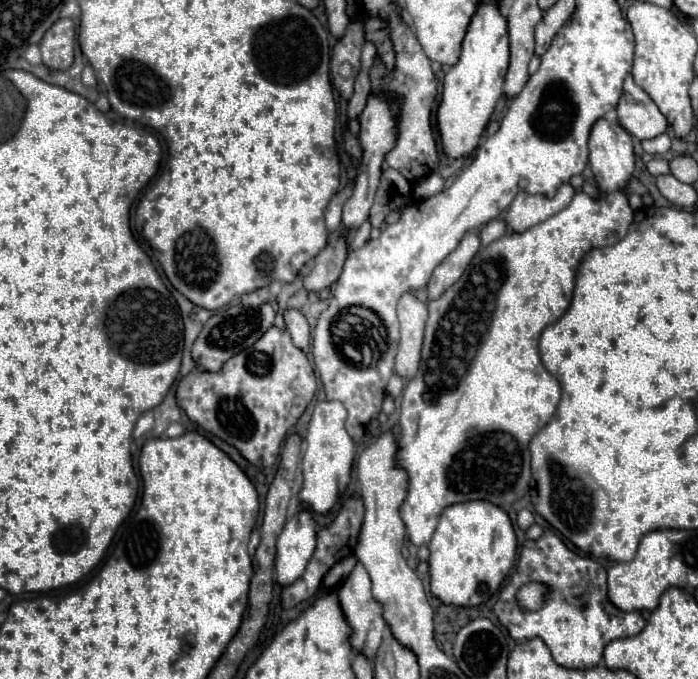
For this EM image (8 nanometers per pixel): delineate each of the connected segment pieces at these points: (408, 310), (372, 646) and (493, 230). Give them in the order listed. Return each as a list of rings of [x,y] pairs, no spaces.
[[[404,293],[398,299],[398,319],[400,319],[400,347],[394,369],[400,377],[412,379],[420,365],[424,325],[428,319],[426,303],[422,303],[414,293]]]
[[[356,563],[356,567],[348,575],[348,579],[342,583],[342,587],[338,587],[338,597],[342,603],[342,611],[354,631],[352,633],[352,647],[356,651],[362,651],[368,659],[374,659],[376,651],[380,647],[380,641],[382,641],[382,633],[386,629],[386,621],[382,617],[382,603],[372,597],[372,581],[370,581],[370,575],[364,569],[364,565]]]
[[[502,219],[490,221],[490,223],[482,229],[482,233],[480,233],[482,245],[490,245],[494,239],[500,239],[504,233],[506,233],[506,223],[504,223]]]

